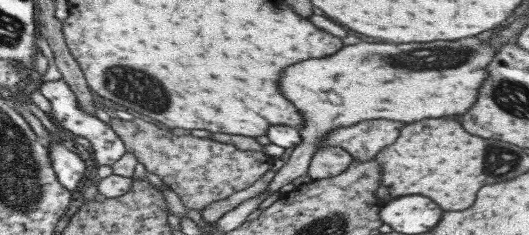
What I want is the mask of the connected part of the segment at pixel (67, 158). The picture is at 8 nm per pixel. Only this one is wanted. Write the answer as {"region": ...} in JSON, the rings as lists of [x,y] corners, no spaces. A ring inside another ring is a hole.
{"region":[[[60,143],[49,144],[46,148],[59,184],[69,192],[76,191],[85,171],[82,153],[72,153]]]}

